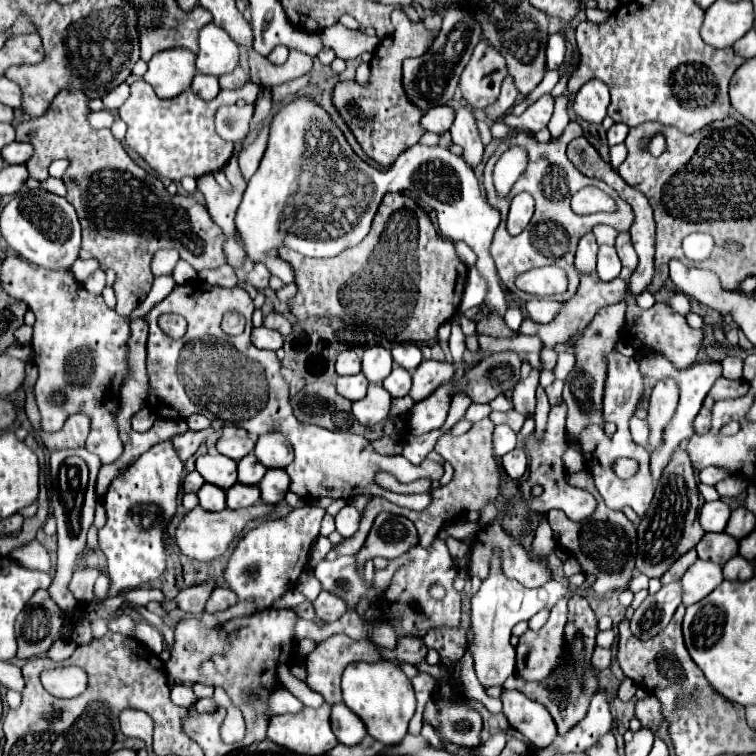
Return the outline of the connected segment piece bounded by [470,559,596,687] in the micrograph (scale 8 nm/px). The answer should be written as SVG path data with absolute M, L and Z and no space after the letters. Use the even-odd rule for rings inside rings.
M494 559L494 561L492 561L490 577L488 577L486 581L482 581L480 591L472 597L474 641L472 641L470 651L472 651L472 655L474 655L474 669L476 669L476 675L478 675L480 683L482 683L484 687L490 687L490 685L502 685L502 683L508 679L508 675L512 675L512 673L516 671L516 651L514 651L514 647L510 645L510 631L512 631L512 627L514 627L516 623L520 623L520 621L528 621L528 619L530 619L532 615L536 615L540 609L552 609L562 597L570 597L574 592L587 598L589 601L591 600L590 605L592 605L593 602L590 591L592 591L591 588L595 580L595 575L588 575L586 576L585 582L577 589L572 589L572 587L568 587L568 585L564 585L564 583L560 583L560 581L546 583L542 589L526 589L526 587L522 587L520 583L516 583L516 581L504 577L504 575L500 573L500 561Z

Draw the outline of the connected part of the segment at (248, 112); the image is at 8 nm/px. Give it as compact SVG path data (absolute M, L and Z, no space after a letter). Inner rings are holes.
M224 105L216 113L216 133L224 141L244 141L248 135L248 125L252 119L254 107L252 105Z

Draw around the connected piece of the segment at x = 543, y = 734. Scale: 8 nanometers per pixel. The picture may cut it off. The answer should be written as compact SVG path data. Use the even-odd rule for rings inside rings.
M502 689L500 701L504 703L504 715L508 717L508 723L534 747L548 747L556 739L554 719L544 705L514 689Z

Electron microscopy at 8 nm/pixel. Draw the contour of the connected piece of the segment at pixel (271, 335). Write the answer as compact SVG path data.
M258 327L252 331L252 343L258 349L268 349L268 351L278 351L282 347L282 335L274 329Z

